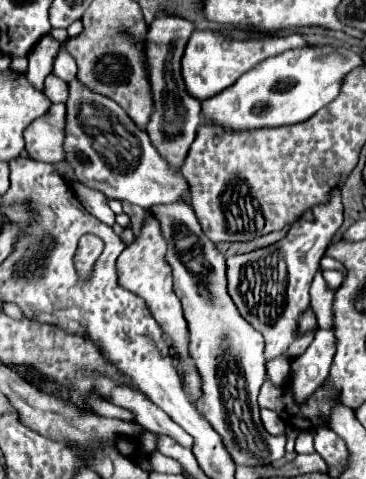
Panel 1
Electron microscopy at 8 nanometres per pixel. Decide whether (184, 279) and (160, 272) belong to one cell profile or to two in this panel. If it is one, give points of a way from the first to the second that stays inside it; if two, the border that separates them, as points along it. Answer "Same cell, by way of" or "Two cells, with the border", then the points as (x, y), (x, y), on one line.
Two cells, with the border (148, 213), (159, 222), (161, 234), (165, 242), (167, 242), (165, 258), (171, 267), (174, 291), (181, 301), (183, 314), (188, 326), (189, 359)

